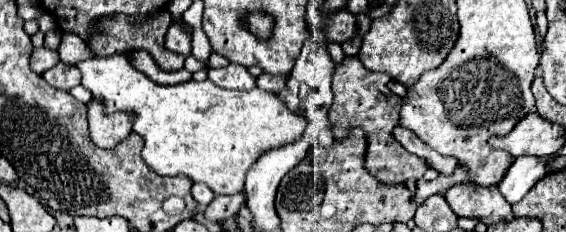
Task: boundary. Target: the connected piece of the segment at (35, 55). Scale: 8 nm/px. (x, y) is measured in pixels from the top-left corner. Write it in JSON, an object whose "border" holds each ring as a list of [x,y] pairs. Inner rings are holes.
{"border":[[[38,48],[38,50],[34,50],[34,52],[32,52],[30,68],[32,68],[36,74],[42,74],[42,72],[46,72],[46,70],[54,68],[58,62],[60,62],[58,52],[48,50],[48,48]]]}

